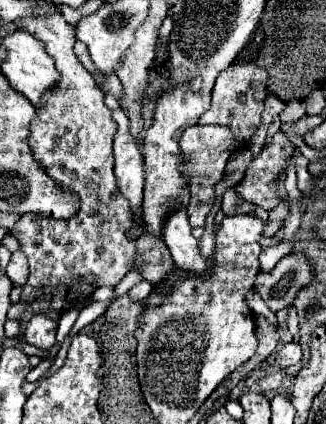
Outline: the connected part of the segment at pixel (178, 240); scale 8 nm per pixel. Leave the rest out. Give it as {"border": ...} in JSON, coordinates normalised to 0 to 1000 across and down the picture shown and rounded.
{"border":[[[567,493],[537,498],[525,517],[512,517],[500,564],[549,634],[604,653],[629,653],[641,644],[647,620],[623,601],[610,601],[610,578],[604,564],[586,554],[586,531],[574,521]]]}

